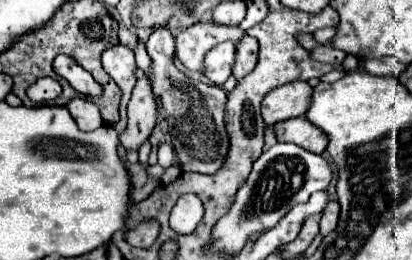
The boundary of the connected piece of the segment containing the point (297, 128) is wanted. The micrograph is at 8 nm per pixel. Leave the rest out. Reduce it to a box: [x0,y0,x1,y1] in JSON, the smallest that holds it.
[275,117,327,155]

